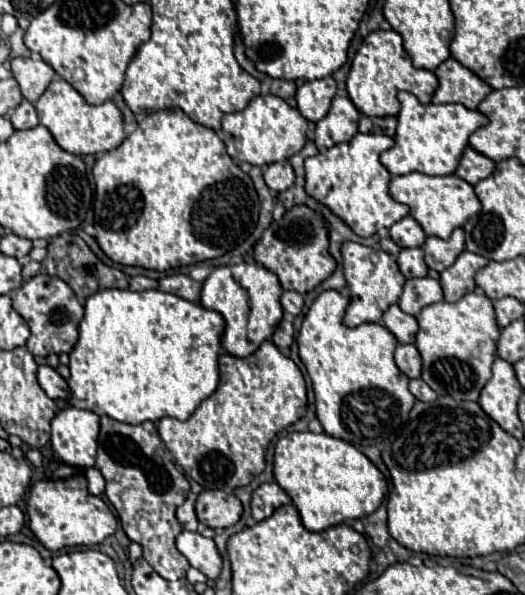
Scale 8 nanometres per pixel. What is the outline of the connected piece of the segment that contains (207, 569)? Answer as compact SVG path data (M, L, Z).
M182 530L176 538L176 548L192 568L200 570L206 578L218 578L222 570L222 558L212 538L204 538L198 532Z

